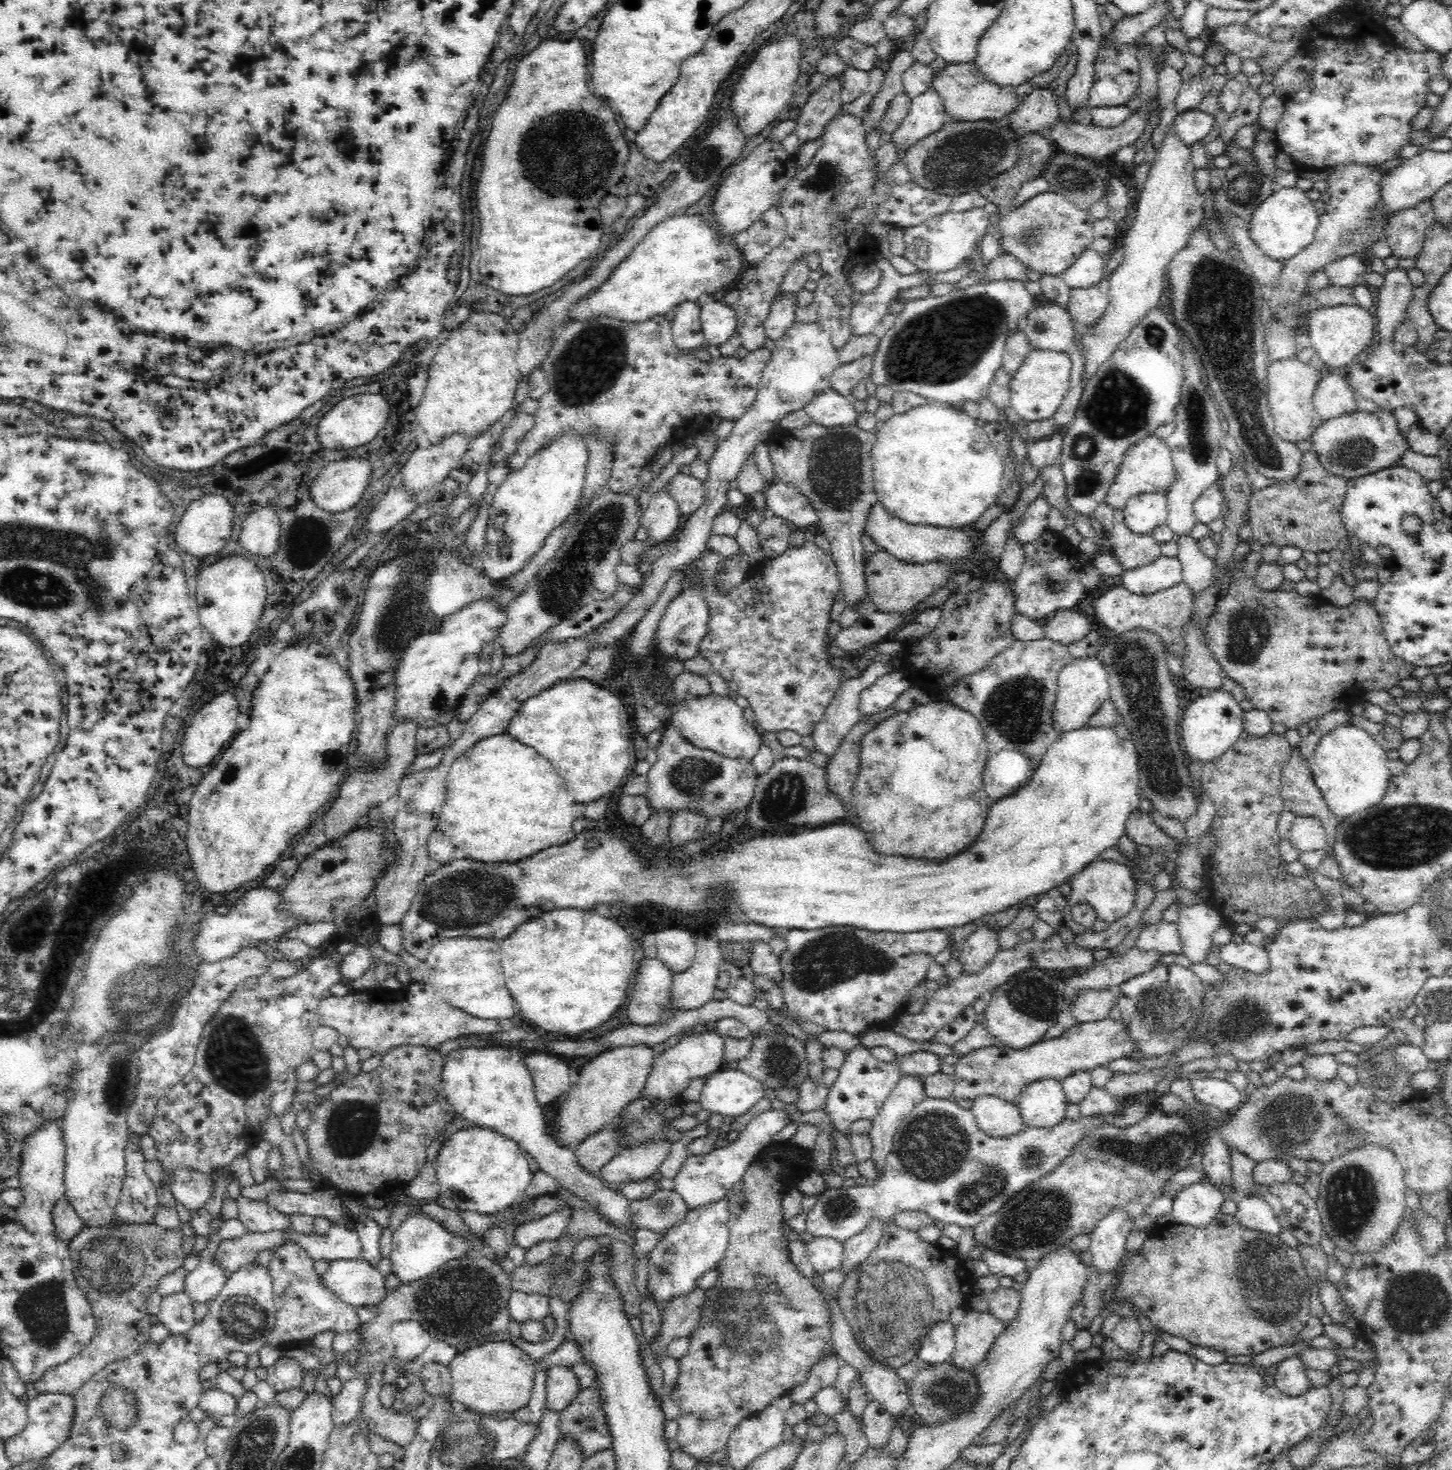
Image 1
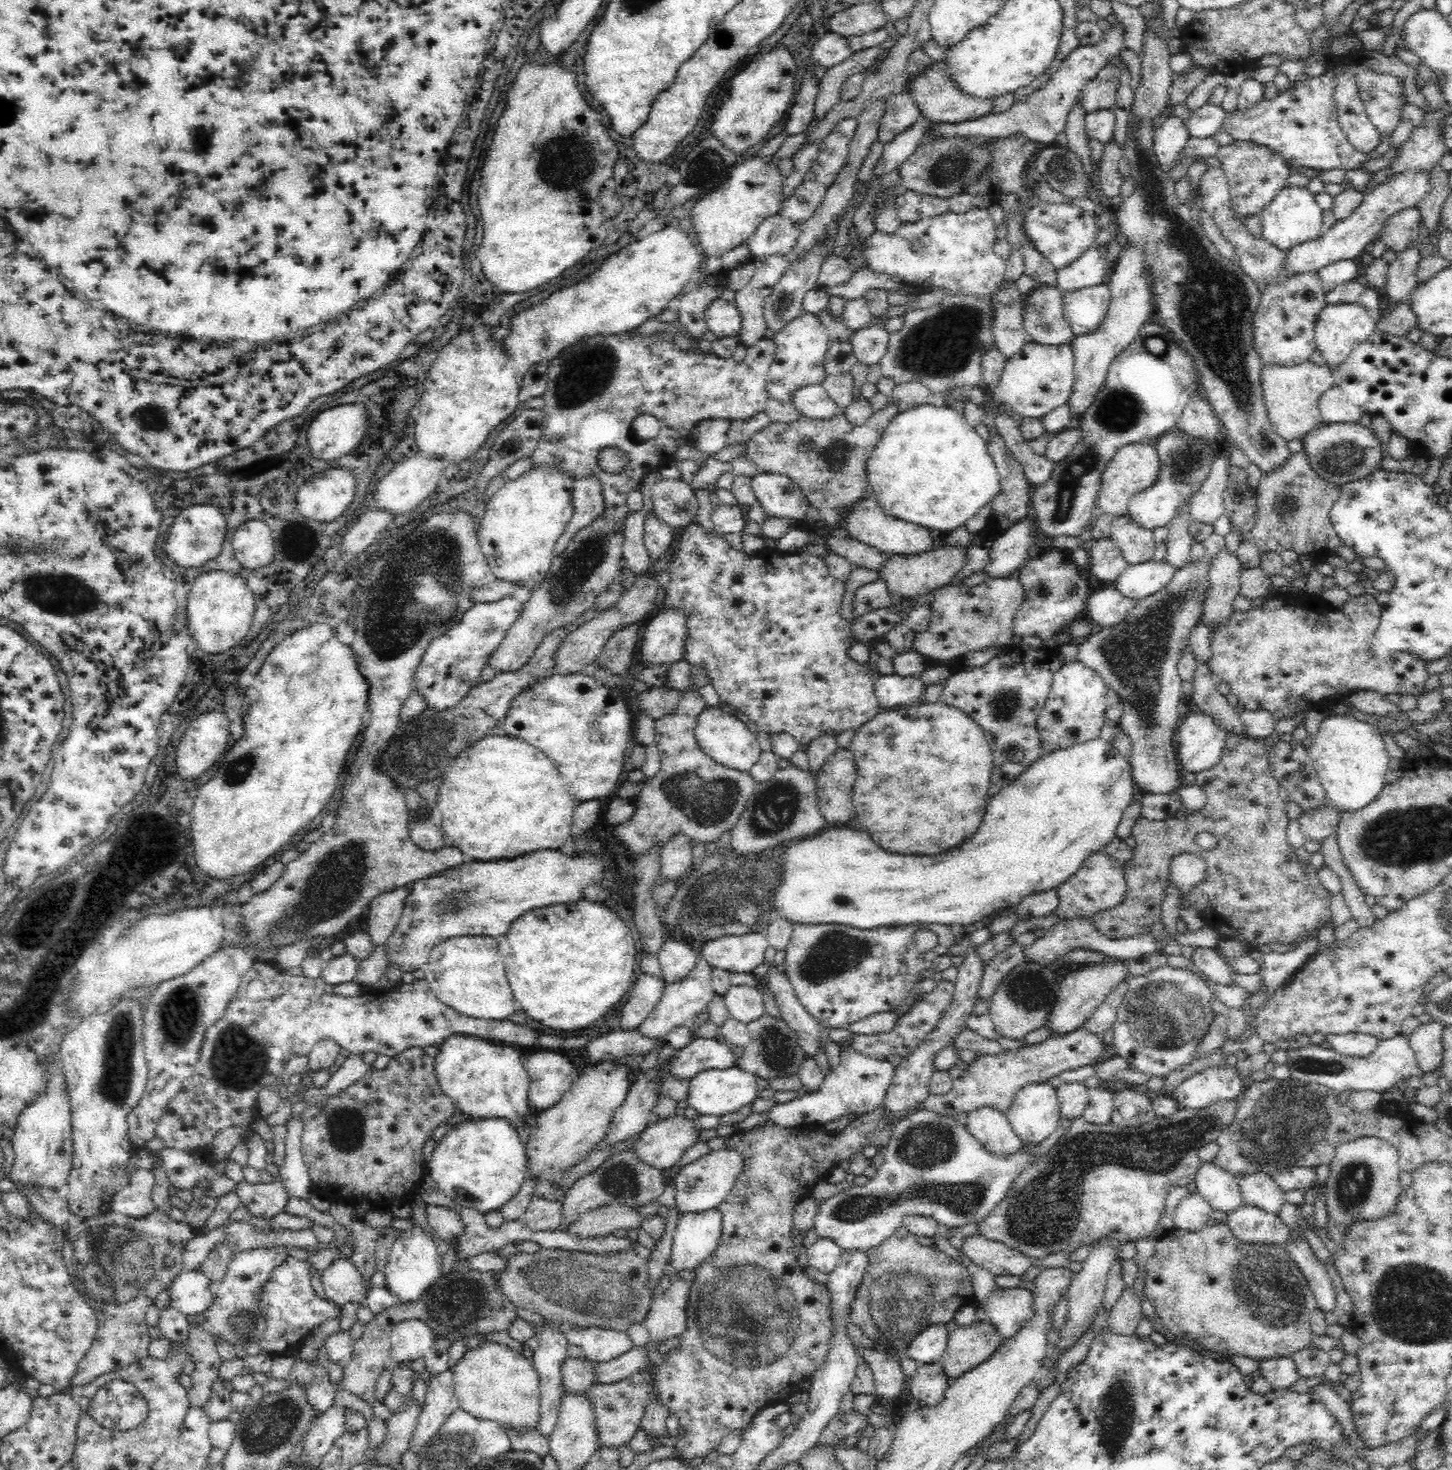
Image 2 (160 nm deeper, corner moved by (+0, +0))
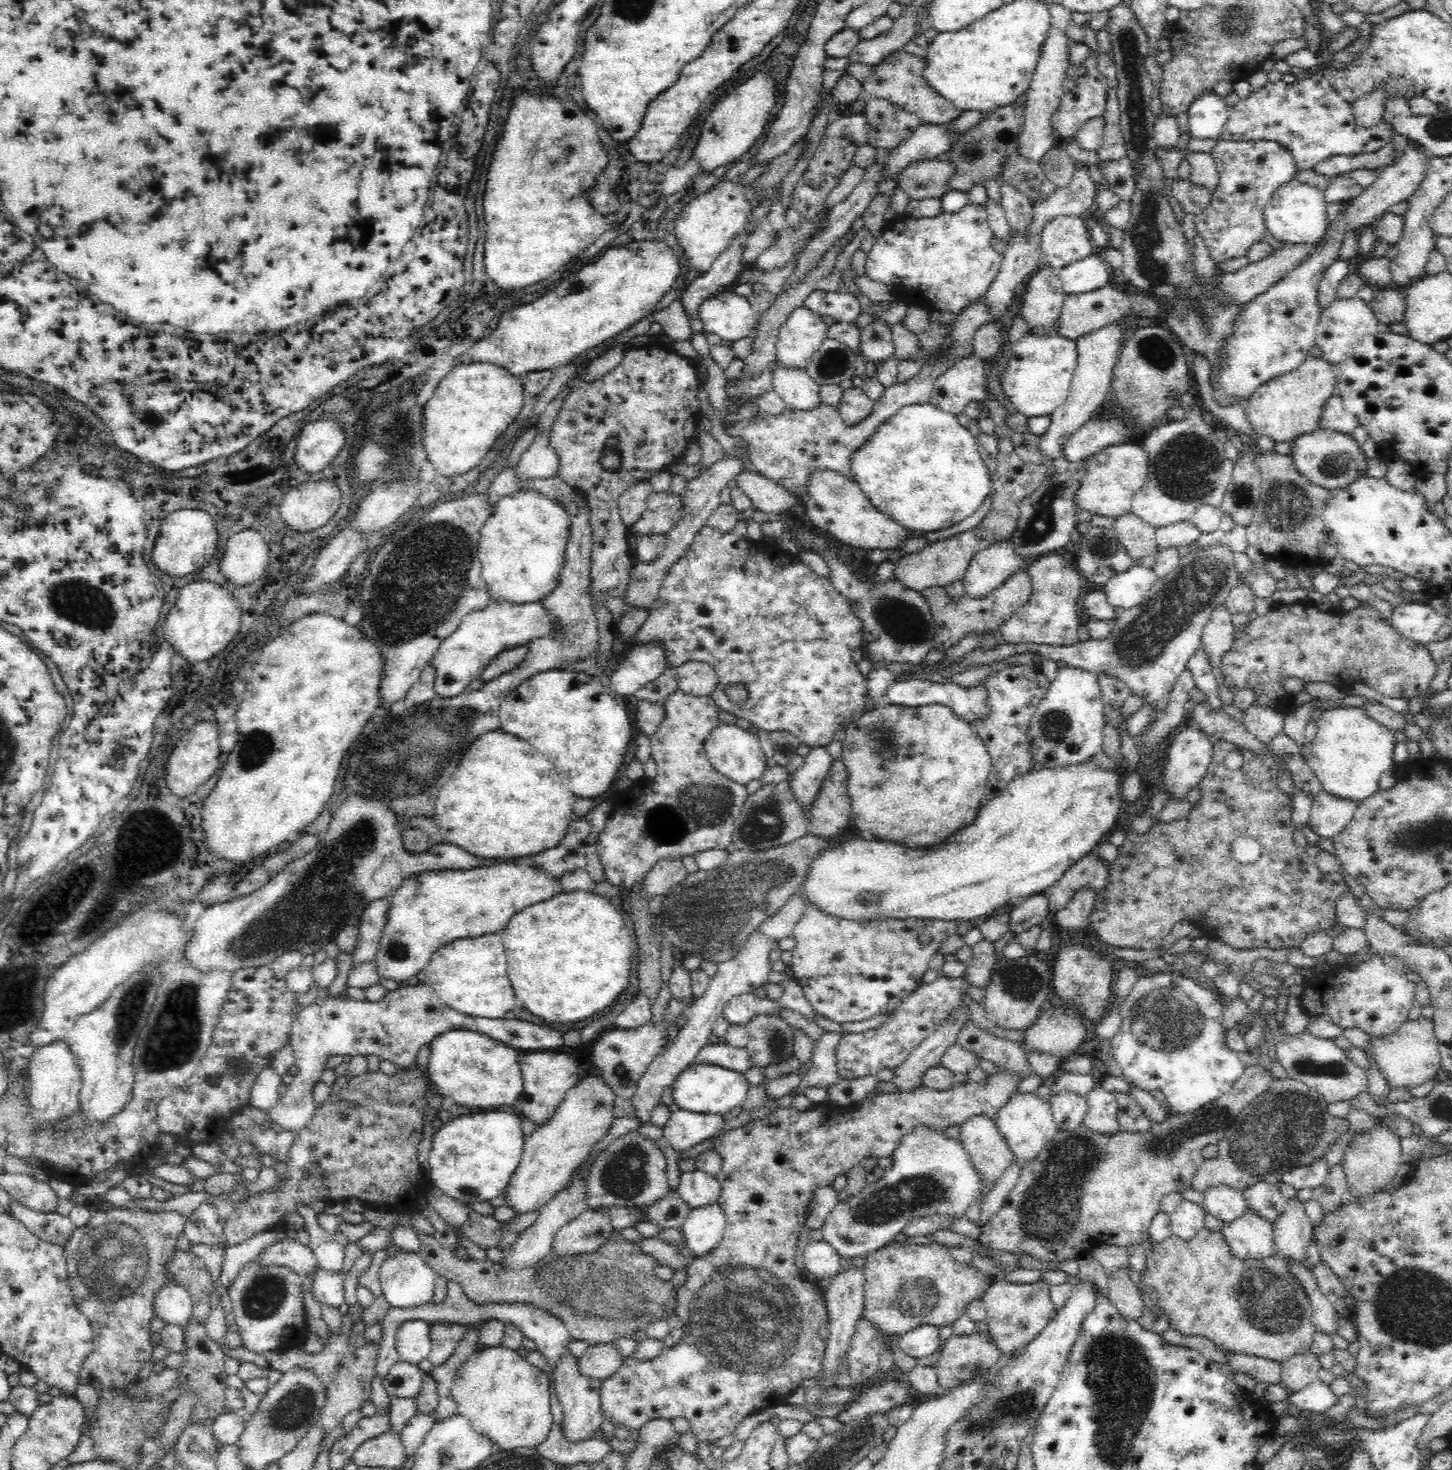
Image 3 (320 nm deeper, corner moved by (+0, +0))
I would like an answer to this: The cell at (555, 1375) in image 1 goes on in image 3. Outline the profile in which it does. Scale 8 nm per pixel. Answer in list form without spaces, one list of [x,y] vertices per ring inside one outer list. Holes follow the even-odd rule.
[[[609,1343],[591,1345],[576,1360],[578,1374],[584,1378],[603,1381],[610,1378],[622,1366],[624,1357]]]

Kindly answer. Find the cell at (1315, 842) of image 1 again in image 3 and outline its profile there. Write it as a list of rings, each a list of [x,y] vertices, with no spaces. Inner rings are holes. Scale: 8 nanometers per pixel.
[[[1322,790],[1311,802],[1308,825],[1319,838],[1332,838],[1351,822],[1358,804],[1360,802],[1345,801]]]

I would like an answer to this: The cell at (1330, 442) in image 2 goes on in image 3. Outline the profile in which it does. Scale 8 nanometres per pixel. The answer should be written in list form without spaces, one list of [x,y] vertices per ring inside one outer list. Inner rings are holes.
[[[1316,429],[1308,434],[1301,434],[1292,442],[1290,450],[1296,469],[1310,481],[1331,491],[1350,486],[1357,478],[1362,478],[1368,470],[1368,457],[1362,446],[1351,434],[1332,429]]]

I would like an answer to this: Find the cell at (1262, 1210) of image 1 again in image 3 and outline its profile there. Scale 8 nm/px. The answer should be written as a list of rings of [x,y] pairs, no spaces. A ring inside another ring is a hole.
[[[1245,1211],[1234,1220],[1223,1221],[1221,1229],[1232,1253],[1243,1259],[1276,1253],[1273,1232],[1272,1221]]]

